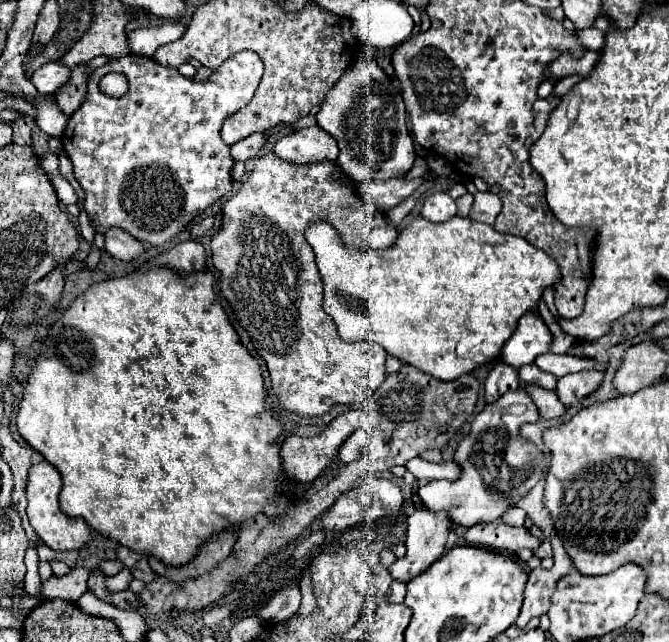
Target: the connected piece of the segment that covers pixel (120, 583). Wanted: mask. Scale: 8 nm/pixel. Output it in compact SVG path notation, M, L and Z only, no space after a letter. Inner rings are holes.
M124 567L118 575L106 577L106 587L108 587L110 591L124 591L124 589L130 585L130 581L132 581L132 573L130 573L128 567Z

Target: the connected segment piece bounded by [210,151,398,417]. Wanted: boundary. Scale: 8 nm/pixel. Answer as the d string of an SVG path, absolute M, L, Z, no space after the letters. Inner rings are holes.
M272 151L266 153L264 157L258 157L256 159L256 165L254 165L254 171L246 177L246 181L242 181L240 189L228 199L222 203L222 225L220 229L212 235L212 241L210 241L210 249L212 249L212 263L214 267L220 271L220 293L228 299L228 303L232 305L240 325L248 331L252 343L254 343L254 349L260 353L260 357L266 361L266 367L270 371L270 379L272 379L272 391L280 403L282 409L286 411L292 411L296 415L302 415L302 417L320 417L324 413L328 413L334 405L338 403L344 403L344 405L352 405L352 403L362 403L366 397L370 397L378 385L384 381L386 377L386 371L384 371L384 361L386 361L386 351L376 345L376 343L370 343L370 341L362 341L362 343L342 343L342 339L338 337L336 329L334 329L334 323L330 321L330 317L322 311L322 279L320 279L320 273L316 269L316 259L314 259L314 251L312 247L308 245L308 241L304 239L304 229L308 227L308 223L316 221L316 219L326 219L330 221L336 231L340 233L342 241L350 247L358 247L358 249L382 249L382 247L390 247L392 241L396 239L398 235L398 229L394 225L388 223L386 219L386 213L384 211L378 211L374 209L372 205L368 205L354 189L354 181L334 163L334 161L318 161L318 163L306 163L306 165L296 165L296 163L288 163L284 159L278 159Z

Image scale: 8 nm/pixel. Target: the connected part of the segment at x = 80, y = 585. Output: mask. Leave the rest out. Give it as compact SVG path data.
M74 567L68 575L64 577L50 577L46 583L42 583L42 595L44 599L66 599L76 603L80 595L88 591L86 581L90 577L90 569L86 567Z

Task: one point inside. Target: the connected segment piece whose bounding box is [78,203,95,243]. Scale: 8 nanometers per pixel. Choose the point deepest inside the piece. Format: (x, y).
(87, 231)

